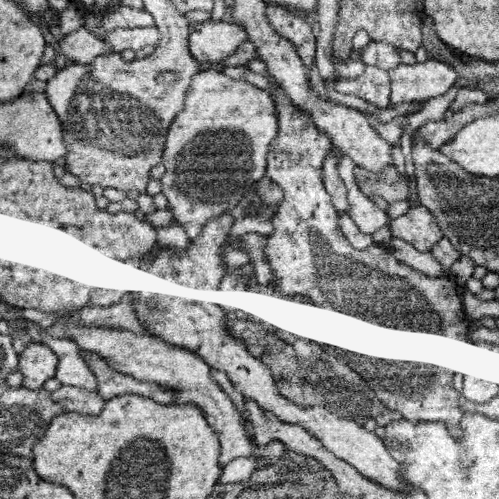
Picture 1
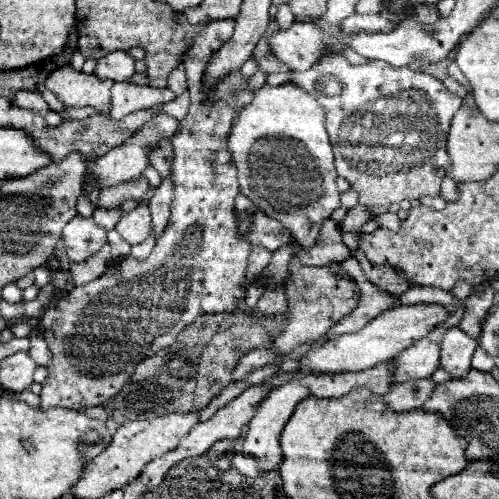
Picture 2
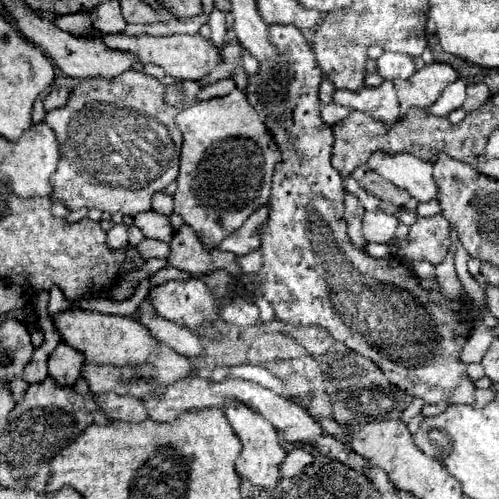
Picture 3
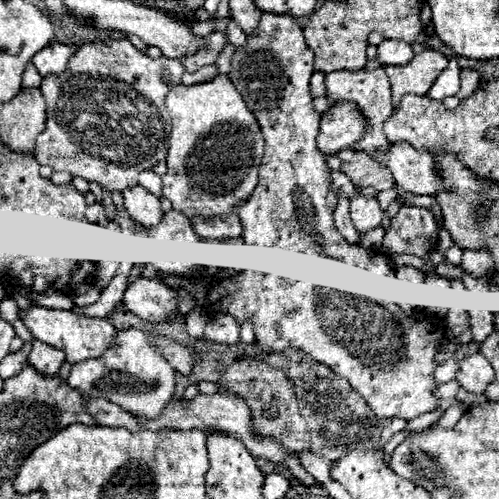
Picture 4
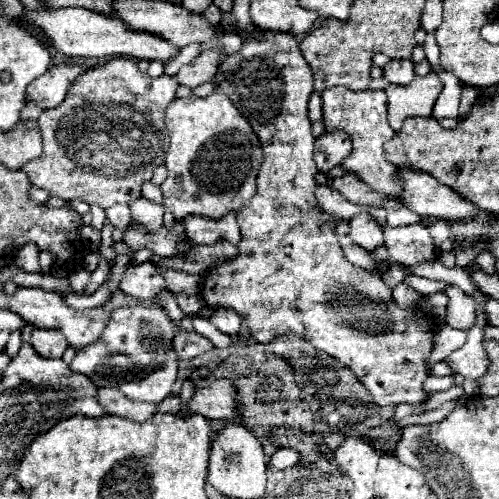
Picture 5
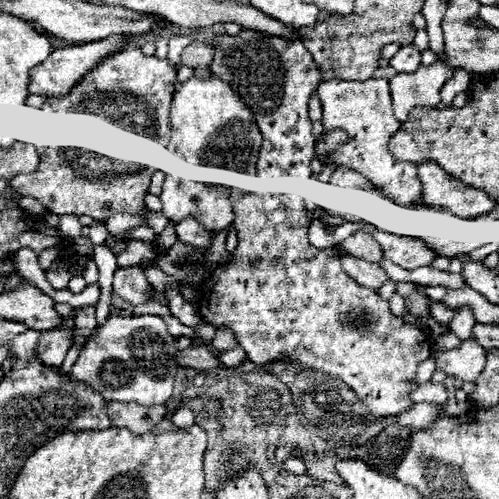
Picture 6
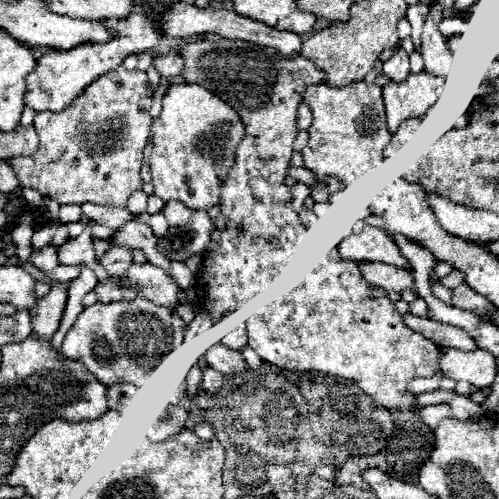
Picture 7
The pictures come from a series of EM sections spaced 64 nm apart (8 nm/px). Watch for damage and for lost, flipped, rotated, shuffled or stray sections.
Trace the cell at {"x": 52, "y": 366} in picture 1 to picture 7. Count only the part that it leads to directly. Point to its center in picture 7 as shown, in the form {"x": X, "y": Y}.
{"x": 45, "y": 319}

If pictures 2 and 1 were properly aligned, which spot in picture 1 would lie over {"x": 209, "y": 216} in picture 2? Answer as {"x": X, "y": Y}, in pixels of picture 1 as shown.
{"x": 292, "y": 205}

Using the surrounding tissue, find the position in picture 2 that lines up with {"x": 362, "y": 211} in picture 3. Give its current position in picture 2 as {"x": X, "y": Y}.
{"x": 150, "y": 212}

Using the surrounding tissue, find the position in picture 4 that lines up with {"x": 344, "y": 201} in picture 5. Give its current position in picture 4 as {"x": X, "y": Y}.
{"x": 345, "y": 184}

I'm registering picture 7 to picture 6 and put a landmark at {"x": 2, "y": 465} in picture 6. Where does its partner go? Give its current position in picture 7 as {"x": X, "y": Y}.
{"x": 4, "y": 448}

